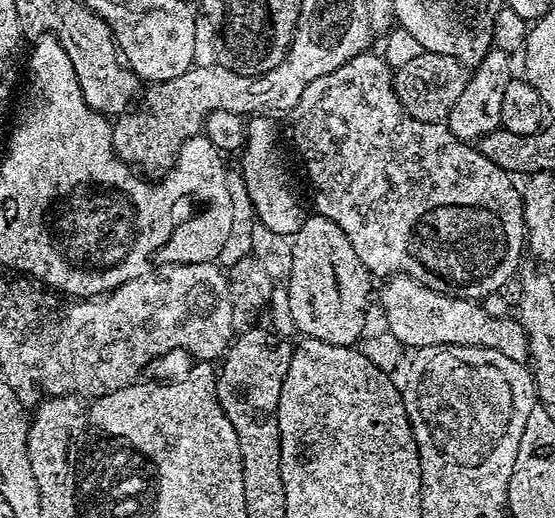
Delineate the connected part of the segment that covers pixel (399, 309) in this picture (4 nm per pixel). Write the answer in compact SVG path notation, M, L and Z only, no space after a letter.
M397 273L383 283L378 299L380 295L380 307L388 322L386 329L405 348L448 347L457 343L460 347L493 347L519 363L529 358L528 337L519 318L495 319L477 300L431 291L427 283L420 283L408 273Z

